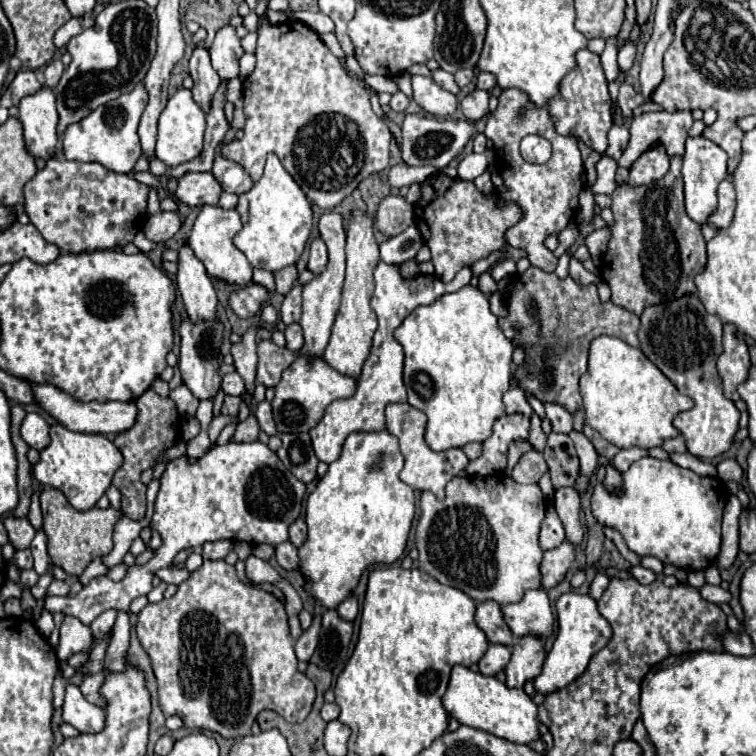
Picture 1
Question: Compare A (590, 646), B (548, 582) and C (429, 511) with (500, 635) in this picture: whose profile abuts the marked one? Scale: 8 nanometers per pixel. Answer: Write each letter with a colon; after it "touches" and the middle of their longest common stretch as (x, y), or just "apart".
A: apart
B: apart
C: touches (491, 600)

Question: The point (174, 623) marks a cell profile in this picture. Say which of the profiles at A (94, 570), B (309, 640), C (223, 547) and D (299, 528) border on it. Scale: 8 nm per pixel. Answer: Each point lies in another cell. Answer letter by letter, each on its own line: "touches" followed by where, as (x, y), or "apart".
A: apart
B: touches (294, 651)
C: touches (215, 559)
D: apart

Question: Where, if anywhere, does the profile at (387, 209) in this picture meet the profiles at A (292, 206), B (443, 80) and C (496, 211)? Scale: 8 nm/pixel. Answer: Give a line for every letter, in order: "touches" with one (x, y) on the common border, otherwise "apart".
A: apart
B: apart
C: touches (414, 213)

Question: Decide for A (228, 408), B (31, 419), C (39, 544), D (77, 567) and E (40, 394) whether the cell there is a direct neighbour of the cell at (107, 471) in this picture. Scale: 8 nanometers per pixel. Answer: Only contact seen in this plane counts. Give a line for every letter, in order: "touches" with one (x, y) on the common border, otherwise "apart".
A: apart
B: touches (49, 438)
C: apart
D: touches (67, 499)
E: touches (82, 432)

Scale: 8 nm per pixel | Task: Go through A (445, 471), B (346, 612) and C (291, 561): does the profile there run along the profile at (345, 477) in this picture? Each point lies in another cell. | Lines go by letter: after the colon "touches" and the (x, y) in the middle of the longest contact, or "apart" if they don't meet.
A: touches (403, 459)
B: touches (343, 600)
C: touches (298, 558)

